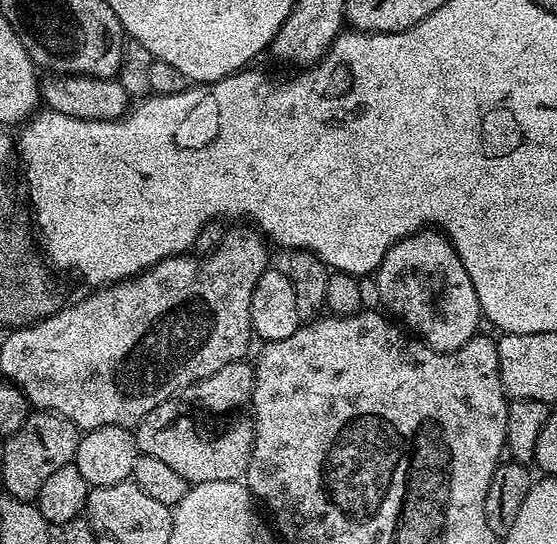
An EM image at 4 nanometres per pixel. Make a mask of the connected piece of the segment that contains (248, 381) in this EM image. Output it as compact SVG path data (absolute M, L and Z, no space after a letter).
M240 359L229 363L221 367L221 371L202 377L192 385L186 385L174 397L153 407L153 411L149 411L149 415L145 415L145 419L141 419L133 429L138 452L161 459L173 467L177 475L197 485L210 481L239 481L247 472L251 449L255 445L254 424L245 416L247 394L250 394L254 384L255 370L245 362L246 360Z

